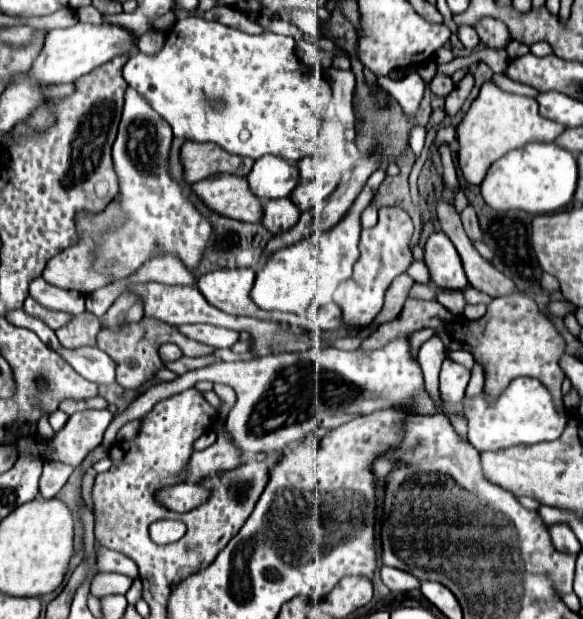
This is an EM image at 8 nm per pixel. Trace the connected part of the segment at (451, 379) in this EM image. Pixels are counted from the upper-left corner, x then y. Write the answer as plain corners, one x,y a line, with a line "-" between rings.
445,359
441,367
441,401
445,403
445,415
453,423
453,429
467,441
467,419
463,417
463,393
469,383
469,371

